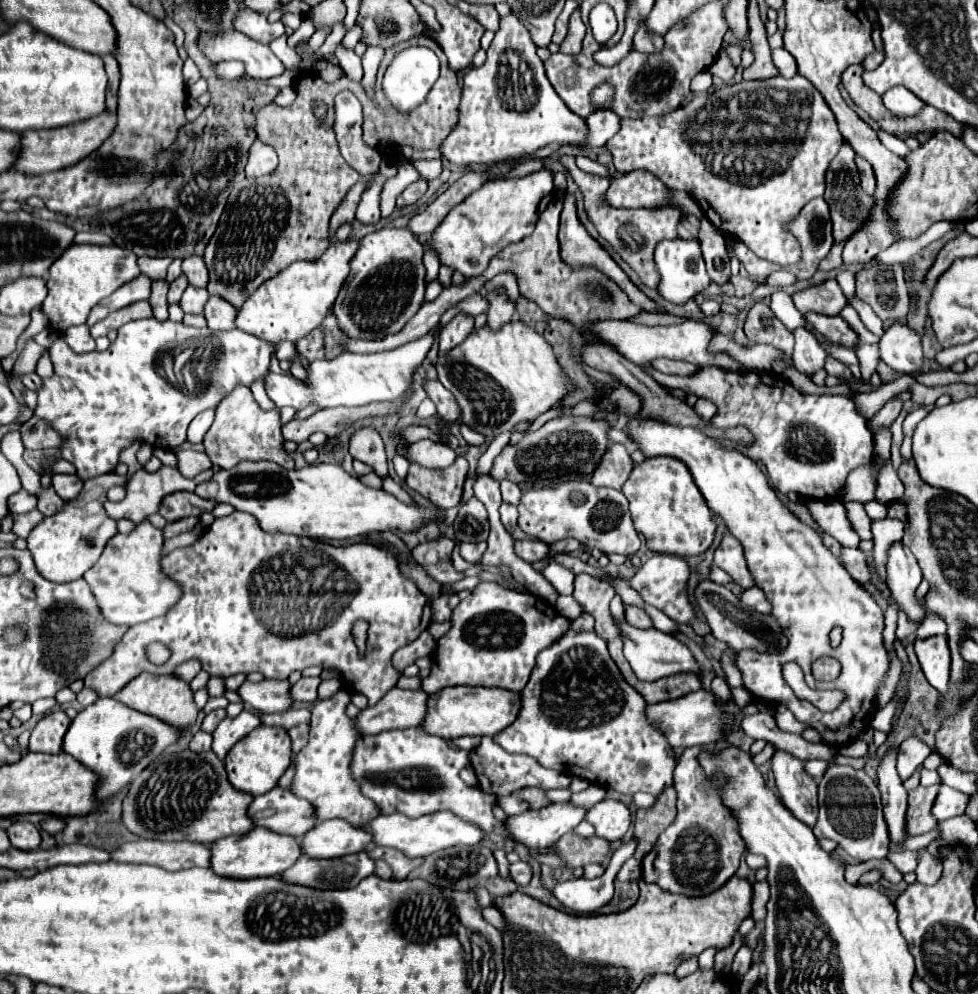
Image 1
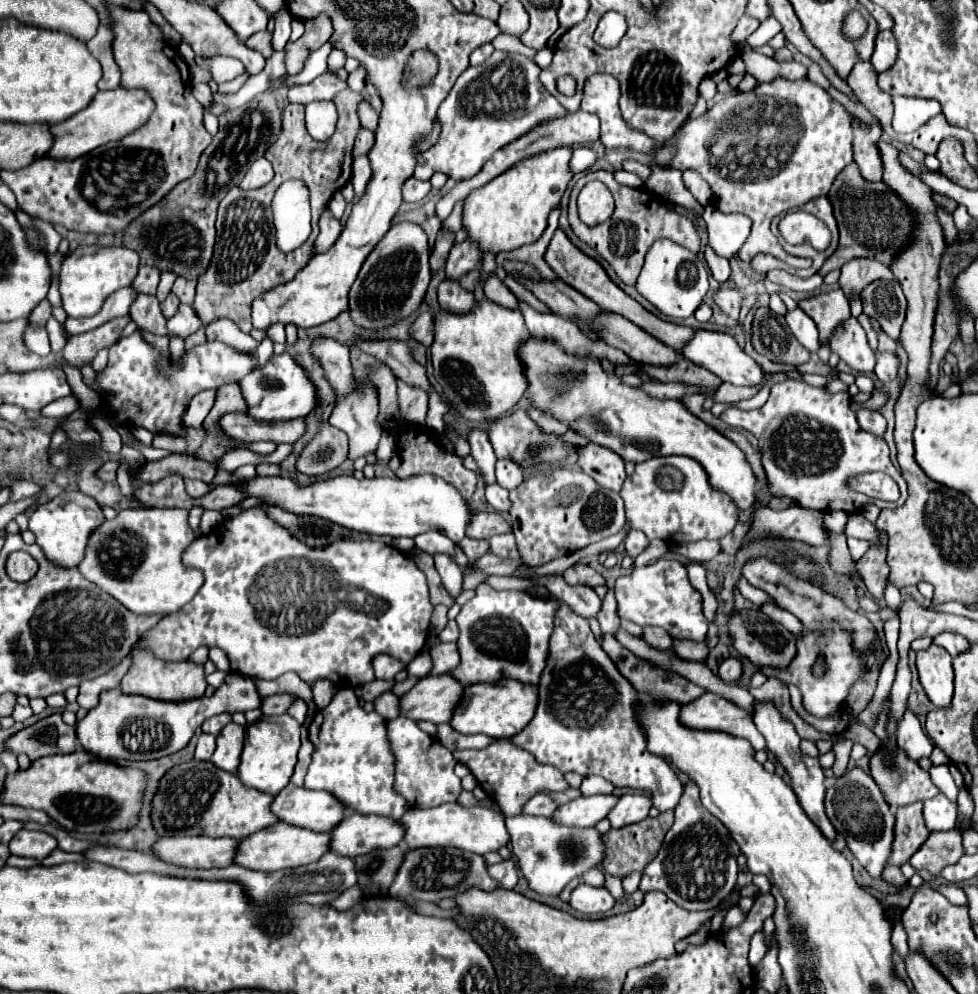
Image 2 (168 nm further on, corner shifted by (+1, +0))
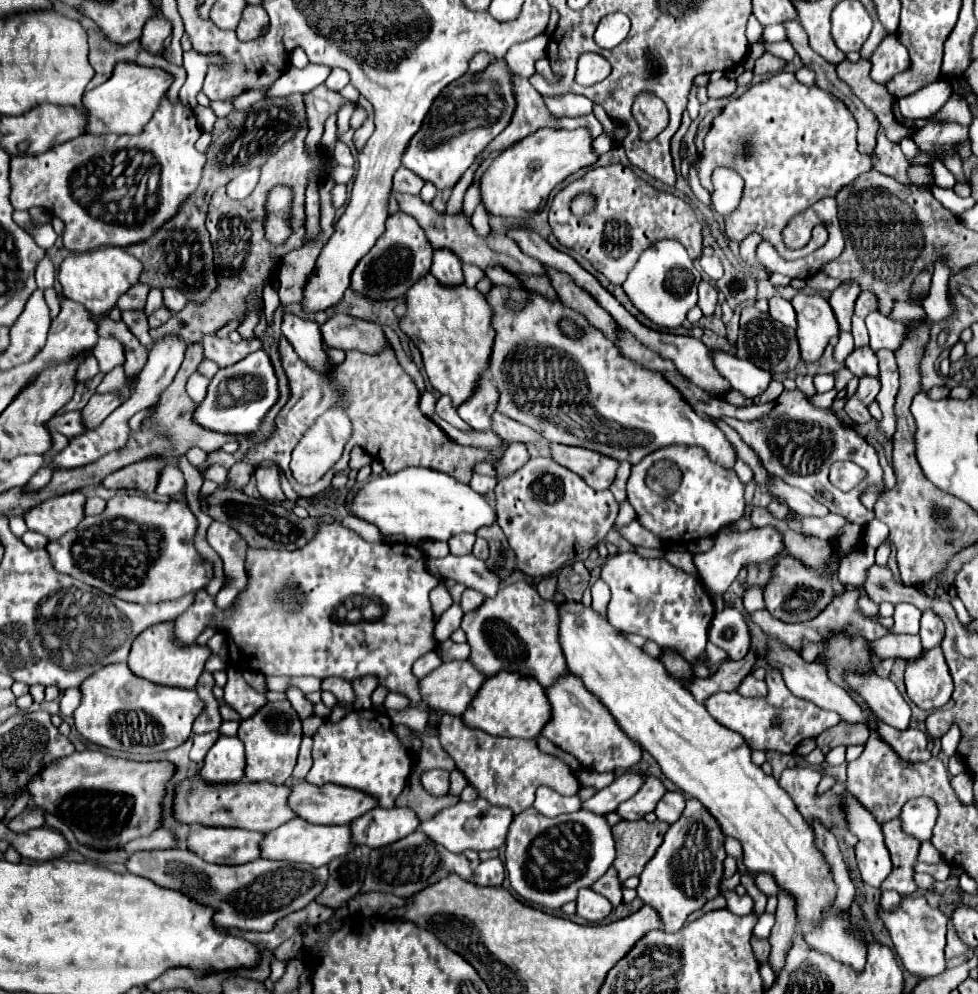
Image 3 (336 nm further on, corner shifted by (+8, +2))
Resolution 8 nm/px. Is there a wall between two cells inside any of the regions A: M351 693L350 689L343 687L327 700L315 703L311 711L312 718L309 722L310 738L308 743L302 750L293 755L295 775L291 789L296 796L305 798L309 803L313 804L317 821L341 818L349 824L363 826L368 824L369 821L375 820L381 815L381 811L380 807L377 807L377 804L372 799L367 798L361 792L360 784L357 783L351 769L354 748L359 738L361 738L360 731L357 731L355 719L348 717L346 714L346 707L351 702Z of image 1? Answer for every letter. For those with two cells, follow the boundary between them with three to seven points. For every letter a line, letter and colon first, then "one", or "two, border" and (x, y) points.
A: one

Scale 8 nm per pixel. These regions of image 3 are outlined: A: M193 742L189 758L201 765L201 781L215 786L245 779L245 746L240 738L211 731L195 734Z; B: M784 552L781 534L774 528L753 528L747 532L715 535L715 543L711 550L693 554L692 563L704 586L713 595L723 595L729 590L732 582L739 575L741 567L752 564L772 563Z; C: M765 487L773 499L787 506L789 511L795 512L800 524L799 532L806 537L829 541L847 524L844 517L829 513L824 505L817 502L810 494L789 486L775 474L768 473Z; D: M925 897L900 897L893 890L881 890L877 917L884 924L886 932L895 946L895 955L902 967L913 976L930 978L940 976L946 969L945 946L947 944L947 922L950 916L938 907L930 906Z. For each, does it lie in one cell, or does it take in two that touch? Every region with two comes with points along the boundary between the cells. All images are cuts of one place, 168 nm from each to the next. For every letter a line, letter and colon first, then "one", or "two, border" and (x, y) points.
A: two, border (220, 734), (203, 757), (202, 765)
B: one
C: two, border (828, 513), (820, 516), (801, 514), (797, 516)
D: two, border (901, 897), (896, 905), (888, 909), (878, 905)

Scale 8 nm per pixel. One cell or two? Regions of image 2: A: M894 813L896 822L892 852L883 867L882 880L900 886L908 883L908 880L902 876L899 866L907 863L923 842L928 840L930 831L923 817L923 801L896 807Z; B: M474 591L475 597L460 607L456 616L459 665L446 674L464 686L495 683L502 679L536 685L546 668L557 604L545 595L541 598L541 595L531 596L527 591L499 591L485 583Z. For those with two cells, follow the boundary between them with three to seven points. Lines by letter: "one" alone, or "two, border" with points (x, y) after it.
A: one
B: one

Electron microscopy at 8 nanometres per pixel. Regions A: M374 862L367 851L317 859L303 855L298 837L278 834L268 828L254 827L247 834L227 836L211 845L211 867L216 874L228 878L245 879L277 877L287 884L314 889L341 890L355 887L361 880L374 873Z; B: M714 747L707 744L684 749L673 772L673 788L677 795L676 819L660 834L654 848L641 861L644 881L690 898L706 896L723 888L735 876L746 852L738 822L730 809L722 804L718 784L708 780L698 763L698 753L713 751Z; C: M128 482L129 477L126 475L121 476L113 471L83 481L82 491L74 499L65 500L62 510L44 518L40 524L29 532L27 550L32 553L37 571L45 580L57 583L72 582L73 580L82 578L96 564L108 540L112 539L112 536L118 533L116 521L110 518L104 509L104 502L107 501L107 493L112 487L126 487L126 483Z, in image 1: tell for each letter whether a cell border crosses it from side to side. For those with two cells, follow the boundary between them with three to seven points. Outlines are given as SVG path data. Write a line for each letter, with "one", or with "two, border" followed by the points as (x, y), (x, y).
A: two, border (302, 854), (290, 867), (284, 869), (276, 876)
B: one
C: one

